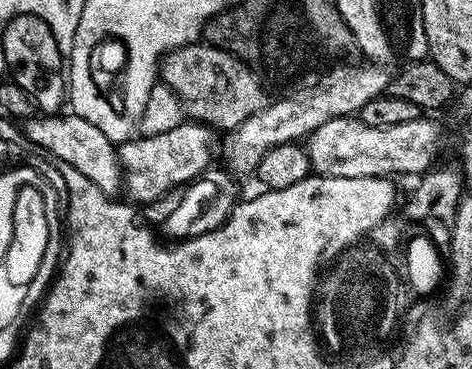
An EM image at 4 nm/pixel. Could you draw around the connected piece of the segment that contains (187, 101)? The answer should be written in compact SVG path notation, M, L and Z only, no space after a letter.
M207 43L183 45L181 49L163 54L158 77L180 96L184 112L193 122L216 131L236 129L250 119L250 115L262 111L266 104L261 78L256 70L232 53Z

